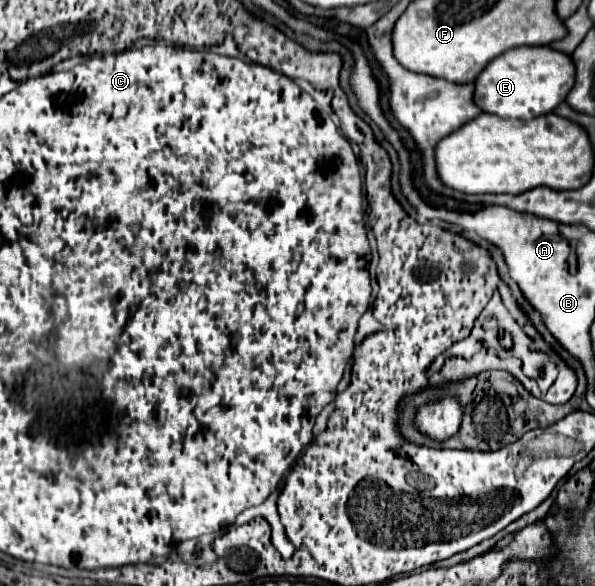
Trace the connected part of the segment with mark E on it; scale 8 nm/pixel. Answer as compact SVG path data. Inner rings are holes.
M521 47L503 53L489 63L481 77L475 81L475 103L485 113L501 117L533 119L551 113L559 103L565 101L569 89L573 89L575 65L565 53L557 53L551 47Z

